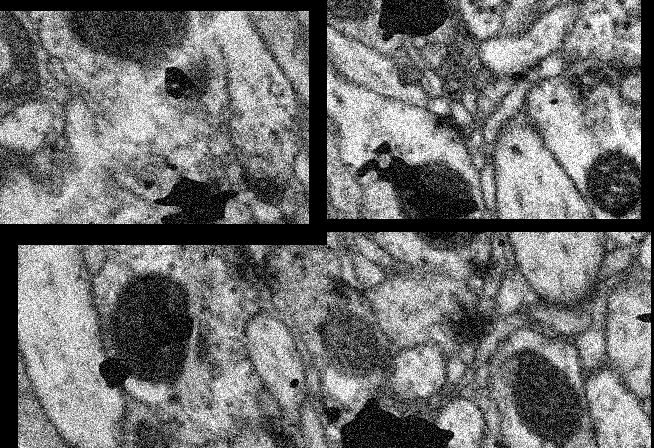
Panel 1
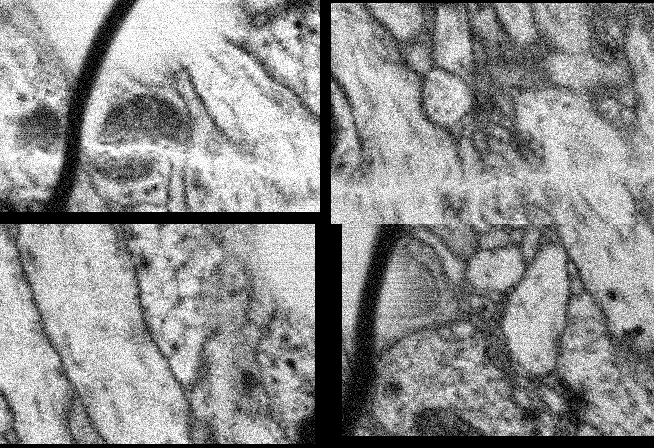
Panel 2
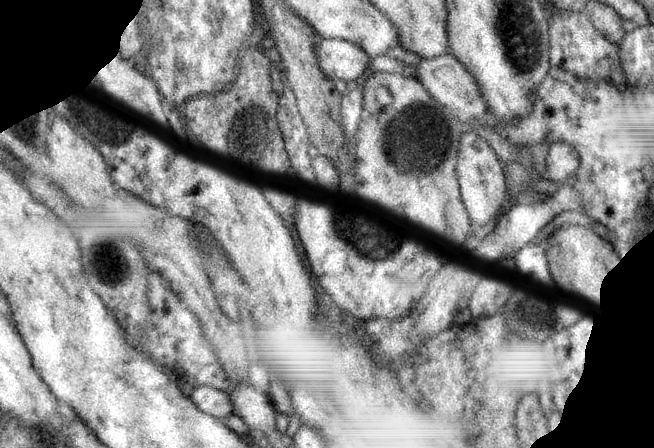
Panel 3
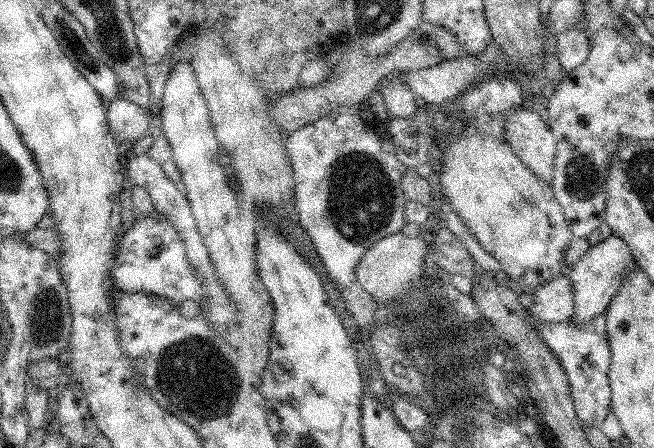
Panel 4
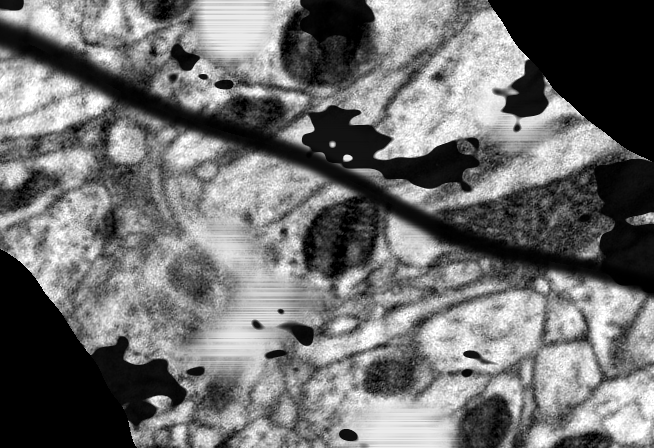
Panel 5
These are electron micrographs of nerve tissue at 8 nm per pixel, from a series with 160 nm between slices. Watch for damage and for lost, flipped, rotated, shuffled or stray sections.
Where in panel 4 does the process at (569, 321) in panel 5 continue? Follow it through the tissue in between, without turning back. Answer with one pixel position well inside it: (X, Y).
(553, 302)

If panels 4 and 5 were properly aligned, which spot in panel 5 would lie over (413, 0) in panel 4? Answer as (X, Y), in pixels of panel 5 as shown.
(235, 437)

